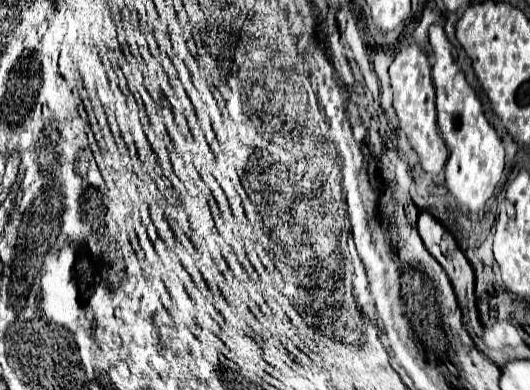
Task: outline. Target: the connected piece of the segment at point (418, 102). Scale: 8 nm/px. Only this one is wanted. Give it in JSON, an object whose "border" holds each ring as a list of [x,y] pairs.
{"border":[[[415,43],[403,47],[391,67],[389,67],[389,75],[391,75],[391,85],[393,85],[393,107],[397,111],[401,129],[405,131],[411,147],[417,151],[419,155],[419,163],[427,173],[437,175],[447,157],[449,151],[445,147],[445,141],[441,139],[439,127],[437,127],[437,111],[435,111],[435,87],[433,87],[432,68],[427,61],[427,54],[423,53]]]}

